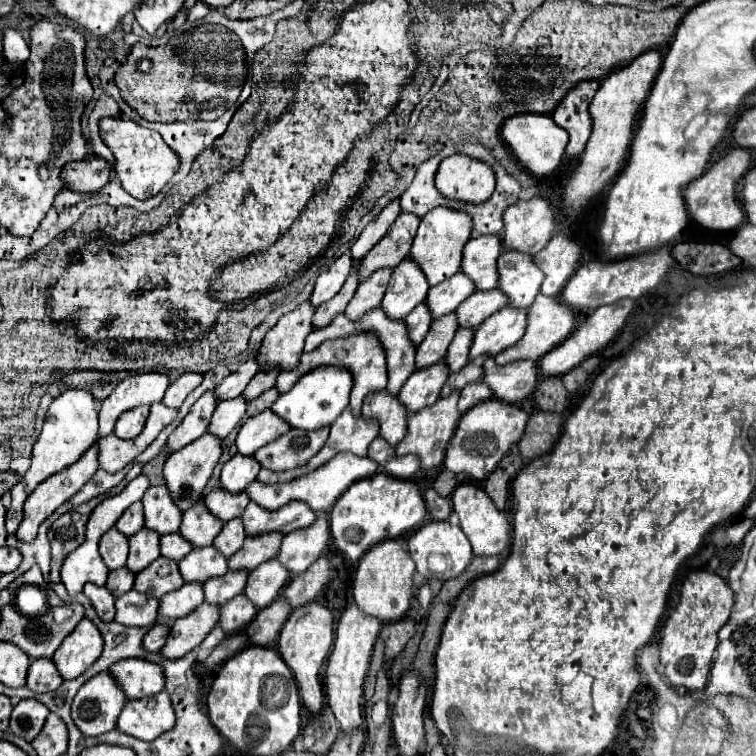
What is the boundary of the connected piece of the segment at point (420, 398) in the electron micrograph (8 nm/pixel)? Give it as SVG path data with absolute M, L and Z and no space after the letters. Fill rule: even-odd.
M437 362L425 370L417 370L403 384L397 398L407 408L409 414L415 414L421 408L427 408L439 400L439 392L447 376L449 376L449 370L443 362Z

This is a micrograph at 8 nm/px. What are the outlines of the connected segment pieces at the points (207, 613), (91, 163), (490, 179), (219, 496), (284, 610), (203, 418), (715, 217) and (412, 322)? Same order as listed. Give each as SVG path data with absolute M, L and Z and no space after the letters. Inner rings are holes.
M201 604L201 608L197 608L197 612L191 612L189 618L181 618L173 624L165 646L161 648L161 654L167 660L179 660L183 658L187 652L195 650L207 636L207 632L211 632L211 628L217 624L219 620L219 608L213 608L211 604Z
M103 158L69 162L61 170L65 188L73 192L97 192L109 182L109 164Z
M453 154L439 164L435 186L449 200L483 204L495 190L495 176L487 164L465 154Z
M217 488L205 496L205 506L213 516L217 516L223 524L227 524L233 518L239 518L249 504L249 496L241 492L241 496L229 496L229 492Z
M279 596L269 608L261 610L255 620L251 620L245 628L245 634L251 644L257 646L271 646L273 640L279 638L279 632L289 618L289 604L285 604L285 598Z
M213 390L205 392L189 410L189 414L183 418L183 422L173 430L173 434L167 440L167 456L181 450L183 446L191 444L193 440L201 438L207 432L211 414L217 406L217 398L213 396Z
M735 148L727 156L717 160L703 176L693 180L685 188L683 198L685 198L687 212L701 228L725 232L725 230L735 230L743 222L743 210L739 208L739 204L735 200L735 184L747 172L747 168L749 168L749 152Z
M419 304L405 320L405 326L407 326L407 332L409 332L409 338L415 346L421 344L421 340L425 338L427 330L429 330L429 324L431 324L431 314L427 310L425 304Z

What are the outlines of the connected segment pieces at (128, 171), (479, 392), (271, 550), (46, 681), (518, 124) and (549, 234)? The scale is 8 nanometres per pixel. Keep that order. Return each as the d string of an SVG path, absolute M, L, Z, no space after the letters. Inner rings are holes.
M101 118L99 120L99 136L109 146L115 156L115 172L133 198L147 200L161 192L161 188L173 178L177 172L177 154L165 144L159 132L143 128L133 120L121 118Z
M483 382L469 384L469 388L461 390L461 396L459 396L459 402L457 402L457 410L459 410L459 414L465 414L469 408L473 408L475 404L485 402L489 398L493 398L493 392L489 392L489 388L485 388Z
M261 536L261 540L249 540L245 538L245 544L241 552L235 552L233 558L229 558L229 570L239 572L239 570L255 570L259 564L275 558L277 548L281 546L283 536Z
M31 660L27 670L27 688L35 694L55 692L61 686L63 678L59 676L55 664L51 660Z
M517 114L503 122L501 126L501 140L517 160L517 164L527 170L529 174L541 178L551 174L565 156L565 146L569 140L569 134L559 128L551 116L545 114Z
M533 196L527 202L509 206L503 214L503 248L535 256L555 234L551 204Z

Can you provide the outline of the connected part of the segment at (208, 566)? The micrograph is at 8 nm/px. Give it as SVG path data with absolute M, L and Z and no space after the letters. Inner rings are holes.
M213 546L193 548L181 562L179 572L185 582L207 582L209 578L227 574L227 558L223 558Z

